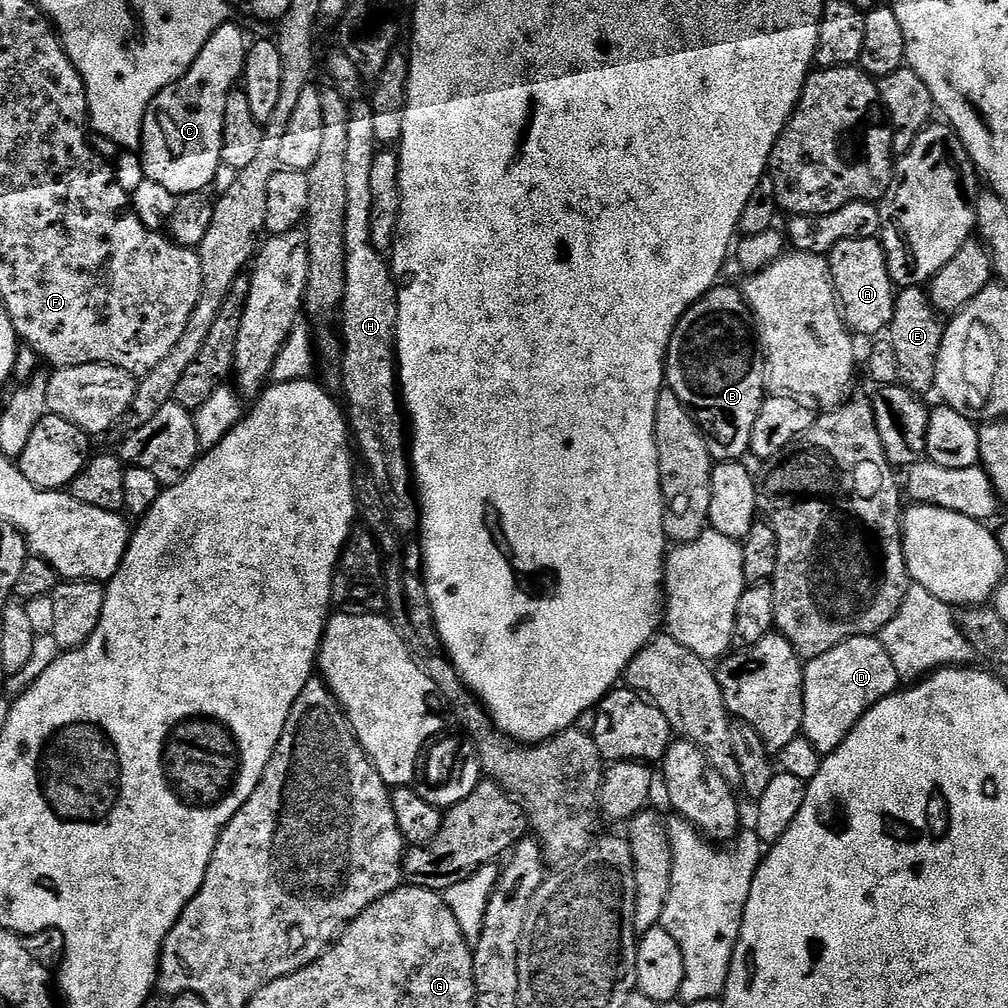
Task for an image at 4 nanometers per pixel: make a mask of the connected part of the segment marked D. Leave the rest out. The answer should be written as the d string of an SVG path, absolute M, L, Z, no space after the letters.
M849 636L848 639L843 640L838 646L831 648L826 654L813 656L804 664L804 727L802 729L802 735L808 739L821 754L834 751L836 747L852 733L852 728L855 724L857 724L879 700L884 700L887 696L897 691L897 689L901 687L901 684L902 681L898 670L894 670L894 662L890 660L890 654L886 654L886 646L879 638L876 636Z

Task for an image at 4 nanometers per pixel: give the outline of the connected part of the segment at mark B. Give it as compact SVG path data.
M717 286L707 292L697 304L688 307L686 314L677 322L668 343L667 387L669 389L672 387L673 394L689 408L685 409L702 433L712 459L716 462L740 462L745 459L744 455L746 457L749 455L754 422L758 418L758 410L766 399L766 391L764 392L766 372L762 367L757 345L756 348L752 345L752 336L754 340L754 332L750 327L752 323L752 311L744 301L743 291L739 287Z

